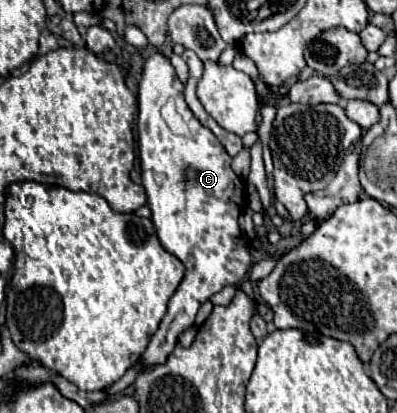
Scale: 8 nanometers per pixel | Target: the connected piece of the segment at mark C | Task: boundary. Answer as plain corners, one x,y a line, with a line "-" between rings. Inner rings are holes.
153,51
143,65
137,131
141,177
147,191
147,205
153,213
151,221
165,251
185,265
185,277
169,301
167,315
139,359
141,371
149,371
167,361
177,345
177,337
193,327
197,309
209,301
213,293
243,279
251,265
251,253
237,223
245,205
245,183
233,173
231,157
225,147
189,111
183,99
183,83
179,81
175,67
159,51
-
173,97
175,111
179,111
187,129
183,133
173,133
161,117
161,109

